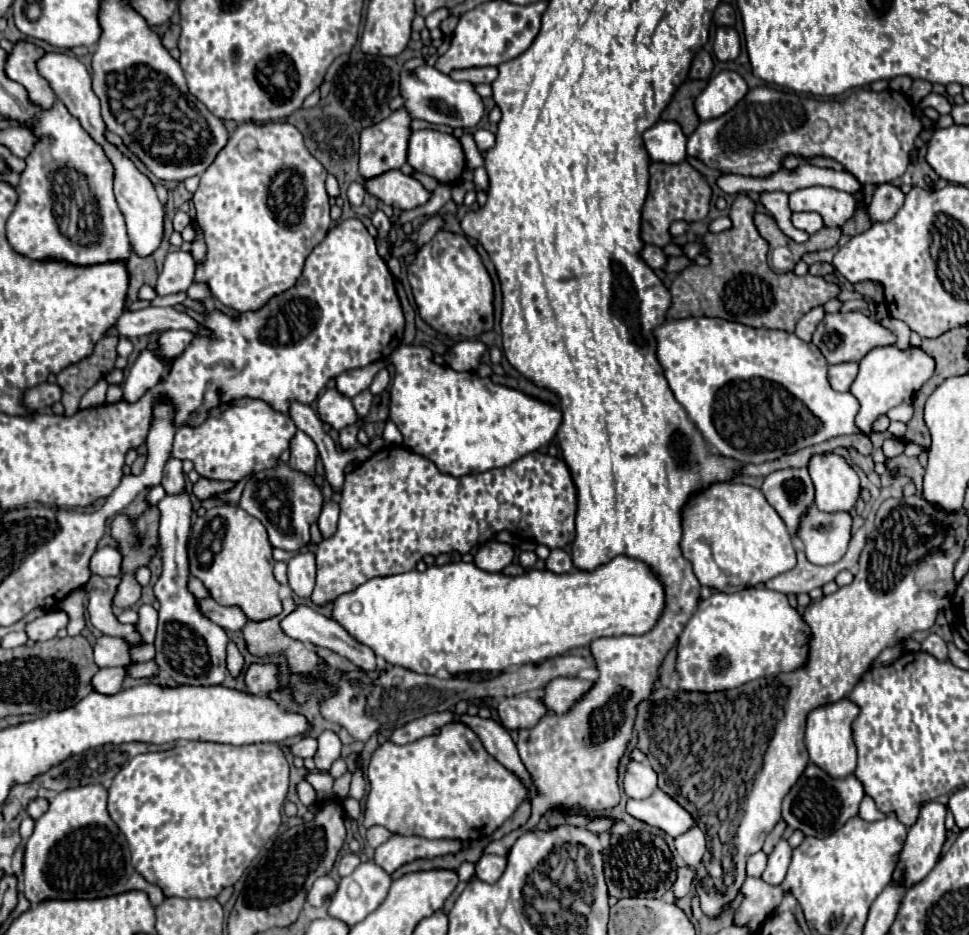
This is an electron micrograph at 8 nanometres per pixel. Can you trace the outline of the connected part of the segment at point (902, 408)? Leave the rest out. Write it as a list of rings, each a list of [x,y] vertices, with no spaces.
[[[903,402],[903,404],[899,404],[899,406],[895,406],[893,410],[891,410],[891,420],[901,420],[901,422],[909,422],[911,420],[911,416],[913,416],[913,406],[911,404],[907,404],[907,402]]]

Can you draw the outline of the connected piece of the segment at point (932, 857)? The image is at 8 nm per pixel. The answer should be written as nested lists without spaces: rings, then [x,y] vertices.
[[[927,802],[921,806],[919,810],[919,818],[913,826],[909,826],[909,834],[905,838],[905,844],[901,848],[901,852],[897,854],[897,866],[893,870],[893,882],[897,882],[899,886],[911,886],[921,882],[937,864],[945,838],[947,838],[947,828],[945,828],[945,814],[947,808],[939,802]]]

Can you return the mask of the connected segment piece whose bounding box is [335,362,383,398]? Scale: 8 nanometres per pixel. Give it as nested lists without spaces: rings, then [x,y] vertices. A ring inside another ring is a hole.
[[[373,362],[365,368],[357,368],[357,370],[349,370],[349,372],[343,372],[335,378],[335,384],[337,384],[337,390],[341,394],[345,394],[347,398],[353,398],[357,396],[359,392],[363,392],[365,388],[369,388],[373,376],[383,368],[383,362]]]

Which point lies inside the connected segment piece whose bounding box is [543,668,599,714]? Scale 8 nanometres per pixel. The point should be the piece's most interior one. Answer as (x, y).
(561, 695)

